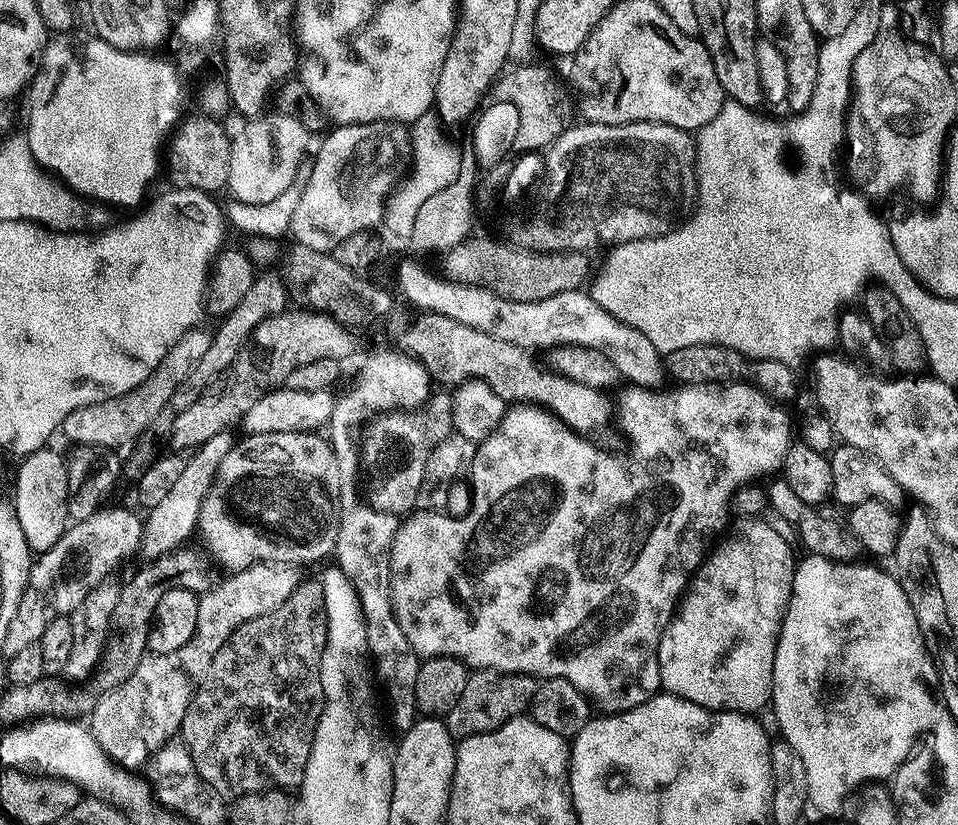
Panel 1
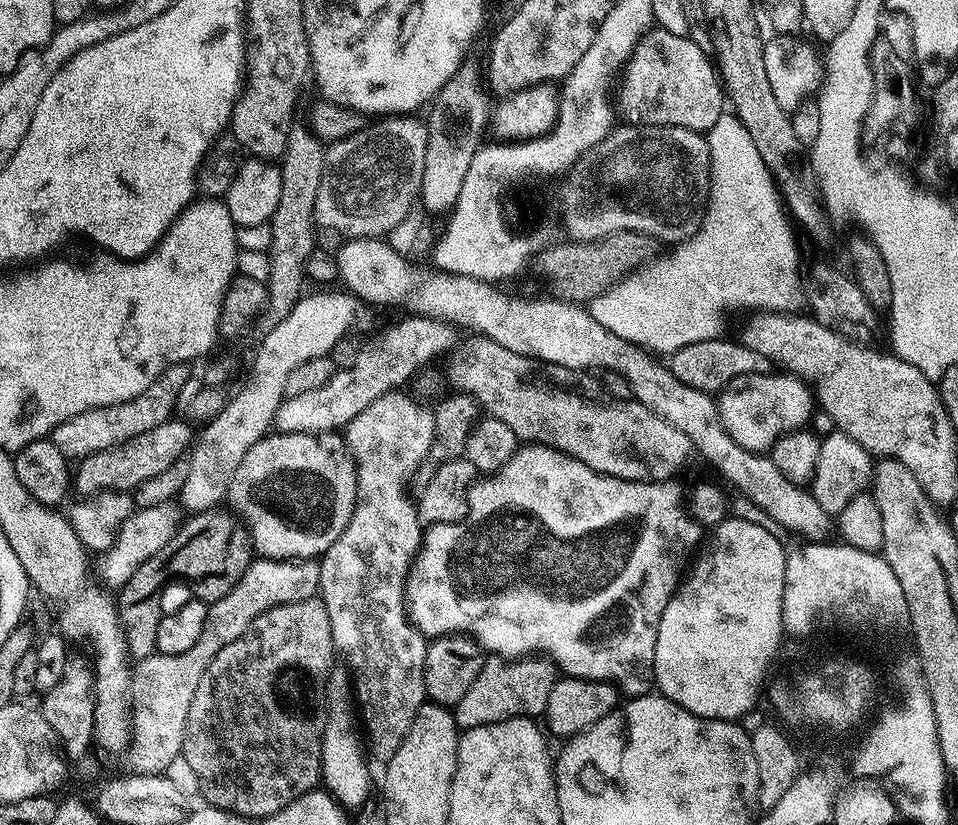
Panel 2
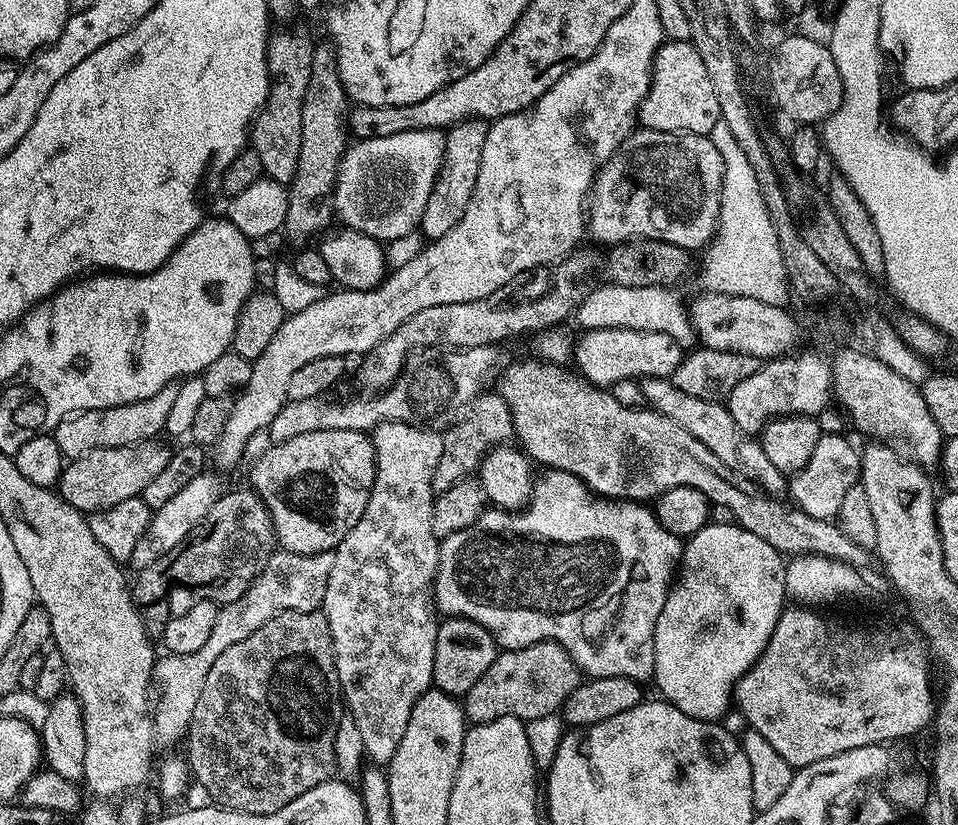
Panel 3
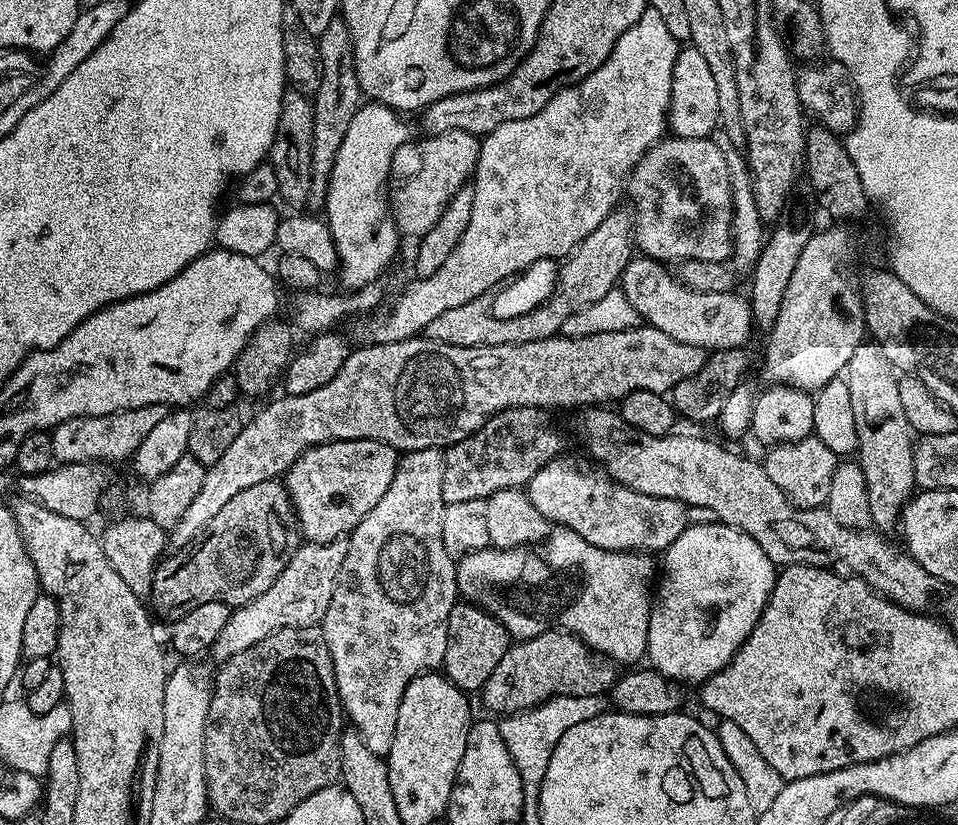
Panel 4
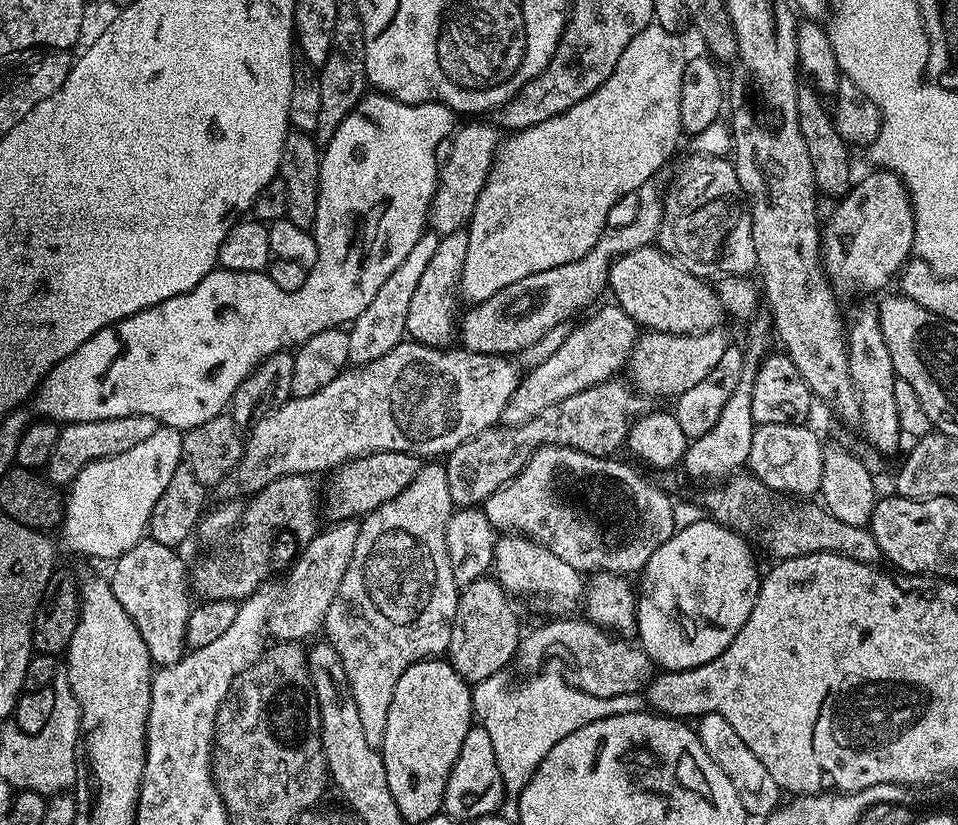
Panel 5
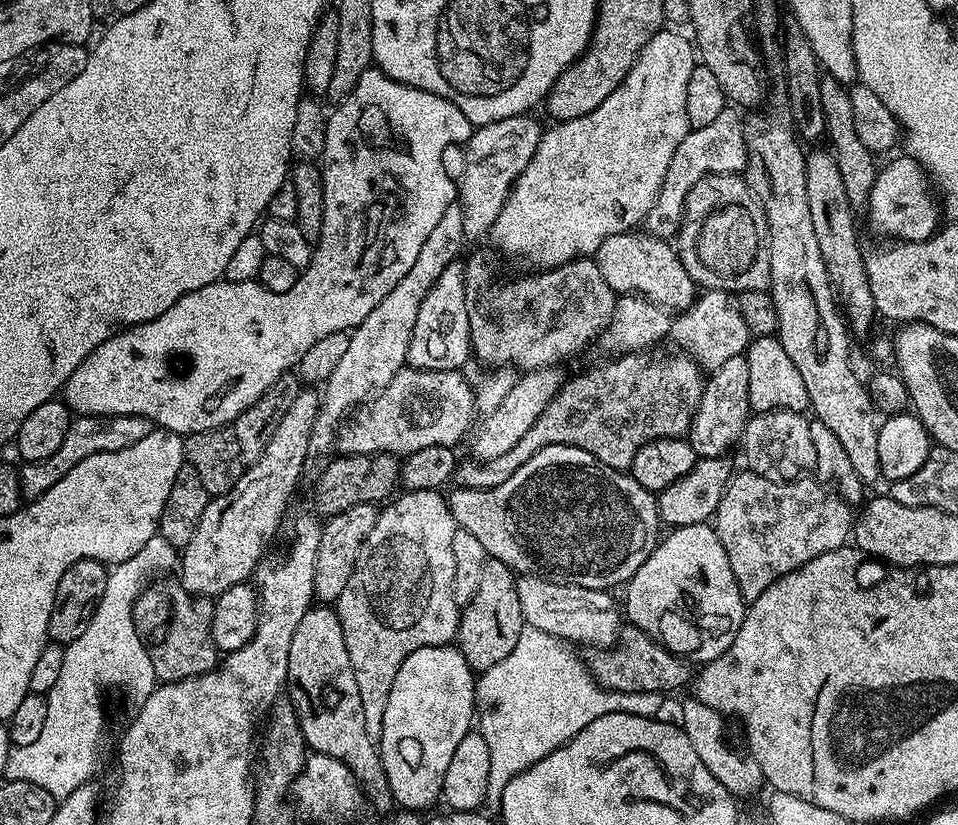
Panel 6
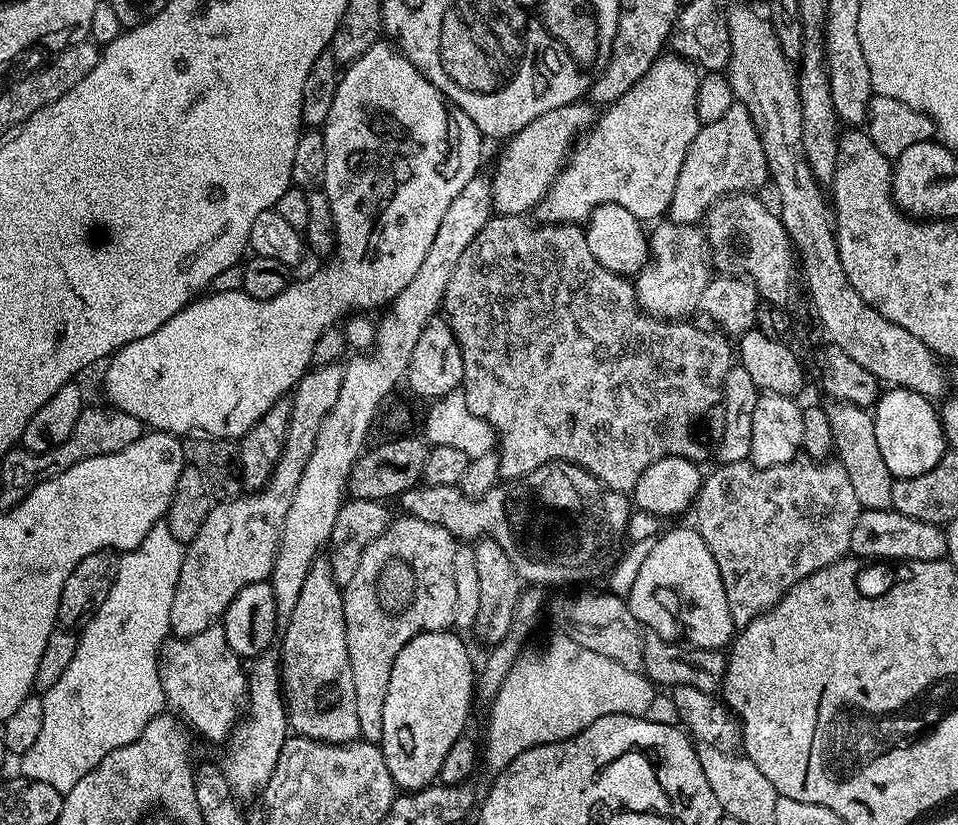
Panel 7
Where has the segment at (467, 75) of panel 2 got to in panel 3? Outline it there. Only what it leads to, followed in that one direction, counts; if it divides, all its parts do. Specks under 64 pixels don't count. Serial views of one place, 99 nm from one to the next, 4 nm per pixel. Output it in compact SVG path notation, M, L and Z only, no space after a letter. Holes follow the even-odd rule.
M475 118L464 119L460 124L453 124L447 129L444 161L434 182L434 190L430 198L426 198L426 210L420 219L419 231L429 241L442 238L446 230L454 230L462 214L466 214L466 206L470 206L470 198L474 194L474 182L478 182L478 166L482 166L482 150L486 146L487 133L488 124Z

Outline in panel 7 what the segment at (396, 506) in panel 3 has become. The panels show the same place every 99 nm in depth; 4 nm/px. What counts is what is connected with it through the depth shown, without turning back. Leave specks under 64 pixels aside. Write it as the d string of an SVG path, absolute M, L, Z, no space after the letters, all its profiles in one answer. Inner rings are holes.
M407 514L393 519L388 529L362 550L362 562L354 570L354 578L343 585L346 614L346 650L354 670L354 695L357 699L358 726L365 741L379 742L382 738L382 706L386 706L386 686L390 686L390 670L398 650L423 632L442 632L454 618L454 550L457 537L434 522L422 522Z

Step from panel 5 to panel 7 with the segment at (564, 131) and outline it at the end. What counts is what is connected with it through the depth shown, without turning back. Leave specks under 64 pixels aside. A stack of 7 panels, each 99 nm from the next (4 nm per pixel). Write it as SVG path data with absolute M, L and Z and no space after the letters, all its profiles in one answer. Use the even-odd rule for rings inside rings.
M661 54L622 98L599 113L596 123L575 145L556 181L536 205L535 219L546 224L580 224L598 206L617 204L641 222L659 221L674 198L686 150L690 150L690 142L702 127L698 118L700 77L692 61Z

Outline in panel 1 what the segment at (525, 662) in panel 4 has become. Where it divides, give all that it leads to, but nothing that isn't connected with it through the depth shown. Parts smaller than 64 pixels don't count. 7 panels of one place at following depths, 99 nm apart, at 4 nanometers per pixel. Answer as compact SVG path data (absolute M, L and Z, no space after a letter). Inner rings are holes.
M491 668L473 671L458 702L454 702L454 710L447 714L446 723L450 734L457 741L462 741L474 734L494 730L515 716L525 715L536 693L537 683L537 677L528 676L524 672L493 672Z

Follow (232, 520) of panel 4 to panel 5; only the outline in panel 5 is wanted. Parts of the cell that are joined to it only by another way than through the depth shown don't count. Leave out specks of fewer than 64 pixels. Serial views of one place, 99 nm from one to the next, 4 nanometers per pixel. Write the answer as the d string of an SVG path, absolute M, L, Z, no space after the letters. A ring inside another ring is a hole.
M311 475L279 476L255 493L253 500L247 501L239 525L221 543L225 544L202 557L200 565L191 569L190 584L195 595L204 600L239 602L261 591L263 584L260 583L272 572L272 543L283 528L289 528L301 545L309 544L322 528L318 488L312 485L312 480Z

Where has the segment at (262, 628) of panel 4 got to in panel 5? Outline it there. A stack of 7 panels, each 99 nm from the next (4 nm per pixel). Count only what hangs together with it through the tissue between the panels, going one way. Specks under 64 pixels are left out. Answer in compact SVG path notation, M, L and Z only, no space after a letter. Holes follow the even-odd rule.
M359 519L338 520L329 523L309 544L303 545L304 553L297 558L288 576L284 597L281 600L279 597L268 619L266 632L273 641L304 642L307 636L323 629L326 610L330 610L330 602L334 602L334 594L338 594L338 586L342 586L342 577L350 566L350 558L354 558L359 529Z

